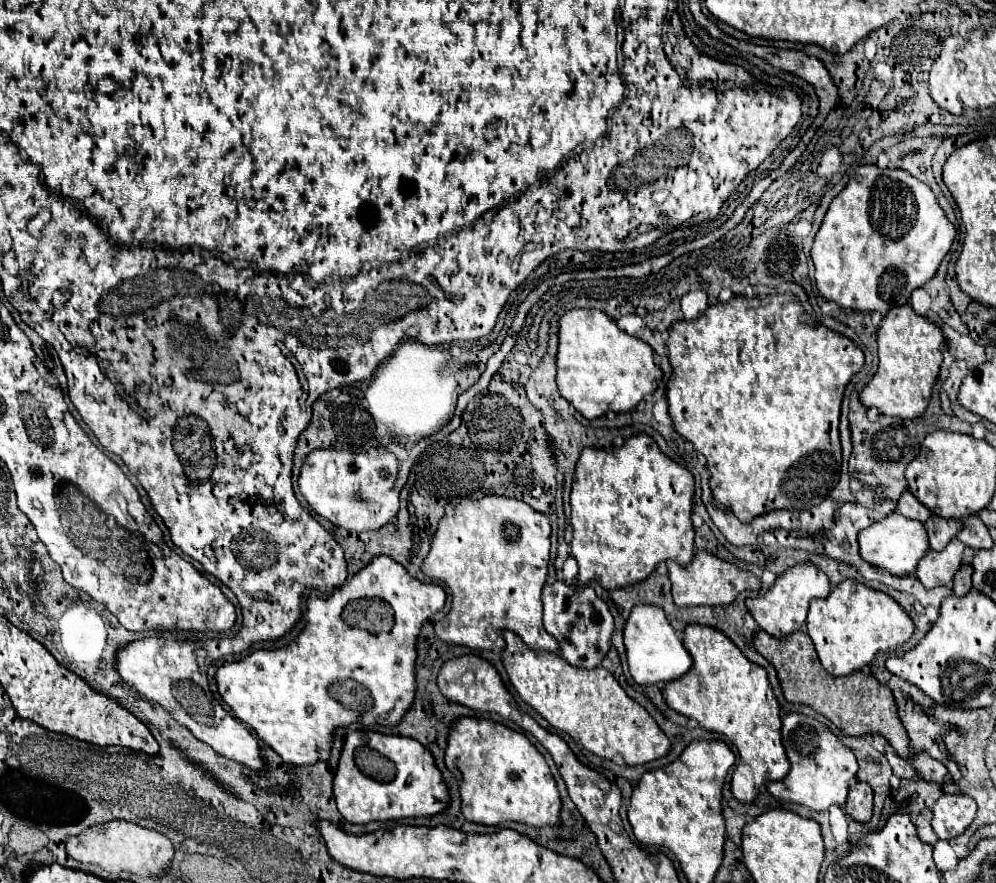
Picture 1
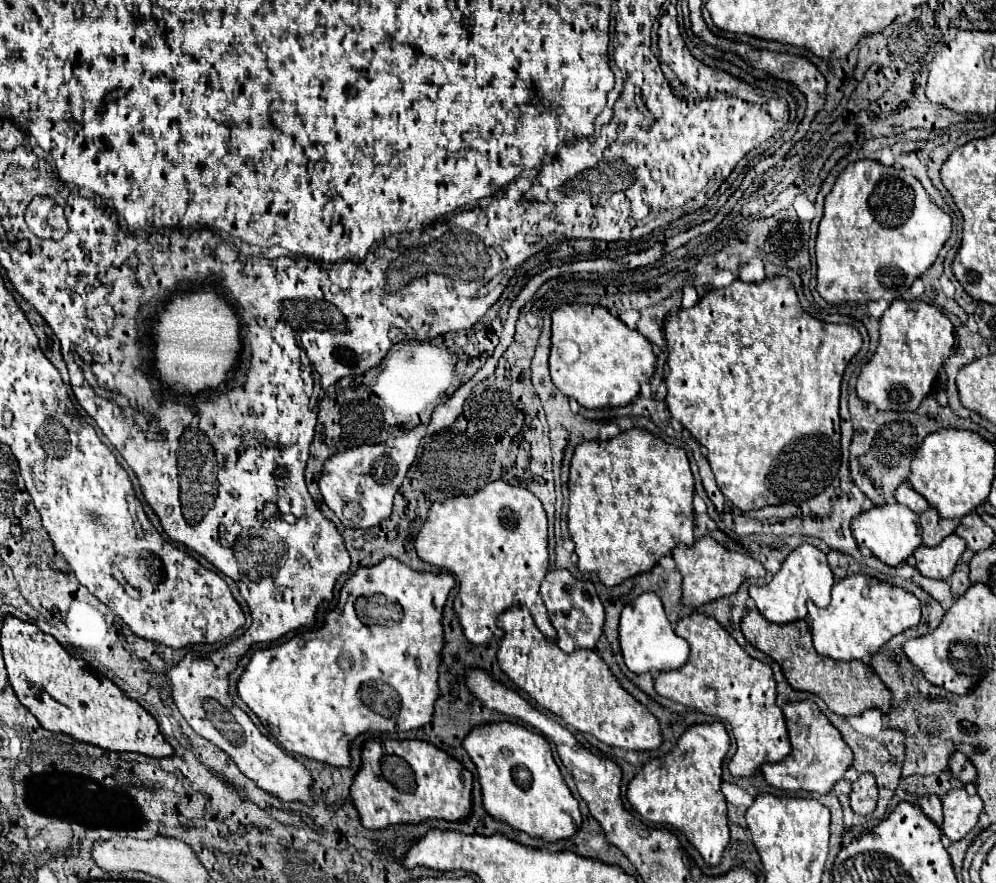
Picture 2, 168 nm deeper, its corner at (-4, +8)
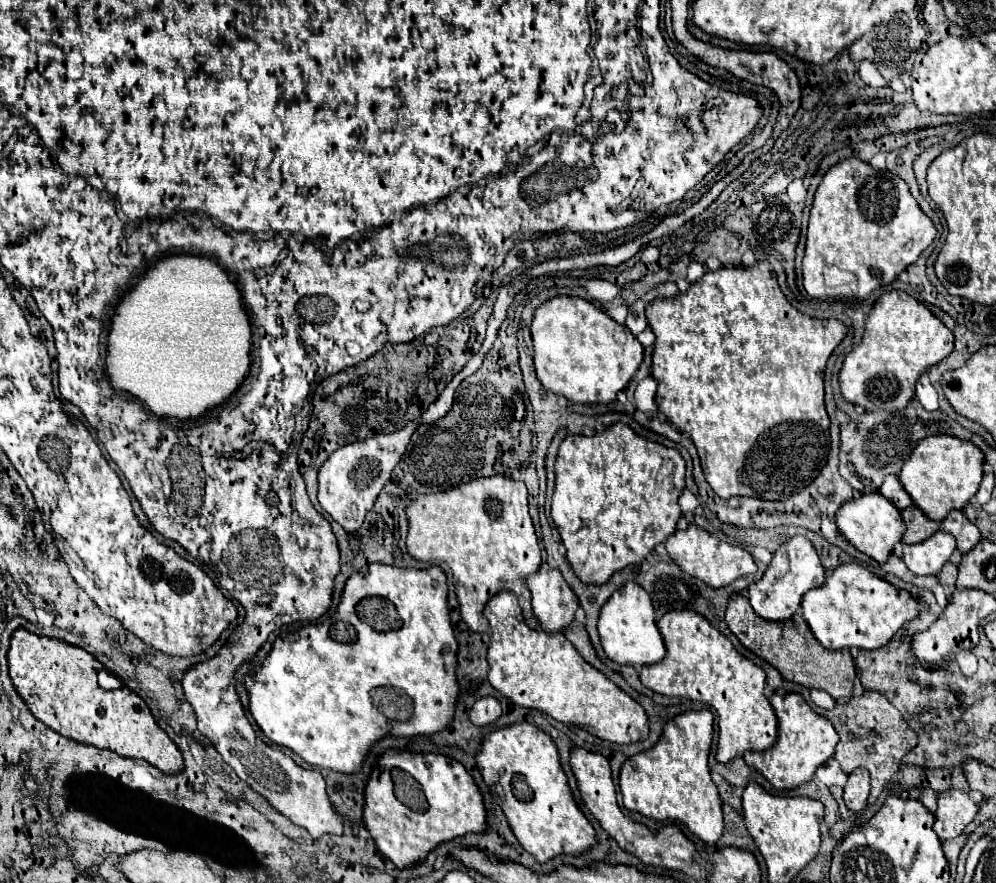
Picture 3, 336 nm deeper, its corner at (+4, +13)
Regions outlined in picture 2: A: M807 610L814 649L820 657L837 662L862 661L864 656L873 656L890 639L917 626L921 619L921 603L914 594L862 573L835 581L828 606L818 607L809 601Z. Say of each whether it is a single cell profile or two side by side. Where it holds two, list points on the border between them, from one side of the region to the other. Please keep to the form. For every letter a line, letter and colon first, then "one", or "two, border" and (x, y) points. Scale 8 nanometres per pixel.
A: one

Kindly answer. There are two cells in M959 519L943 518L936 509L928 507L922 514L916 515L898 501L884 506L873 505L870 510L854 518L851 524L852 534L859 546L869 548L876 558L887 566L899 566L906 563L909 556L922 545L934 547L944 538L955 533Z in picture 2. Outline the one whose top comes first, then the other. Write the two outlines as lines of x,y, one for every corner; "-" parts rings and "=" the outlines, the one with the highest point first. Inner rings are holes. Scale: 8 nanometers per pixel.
898,501
884,506
873,505
870,510
854,518
851,524
852,534
859,546
869,548
876,558
887,566
899,566
906,563
909,556
923,545
922,535
919,529
919,515
900,505
=
932,507
919,514
919,529
925,546
934,547
940,544
944,538
955,533
958,526
959,519
943,518

